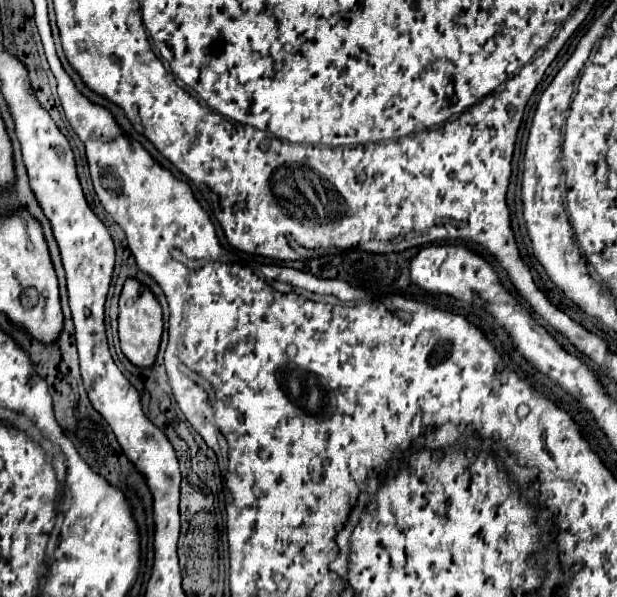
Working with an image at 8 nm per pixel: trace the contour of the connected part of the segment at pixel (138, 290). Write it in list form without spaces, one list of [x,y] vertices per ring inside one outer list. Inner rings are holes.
[[[129,278],[123,286],[121,298],[119,298],[119,342],[121,352],[125,358],[139,368],[151,368],[155,364],[159,342],[163,334],[163,318],[161,318],[161,306],[157,298],[151,294],[149,288],[143,288],[135,278]]]

